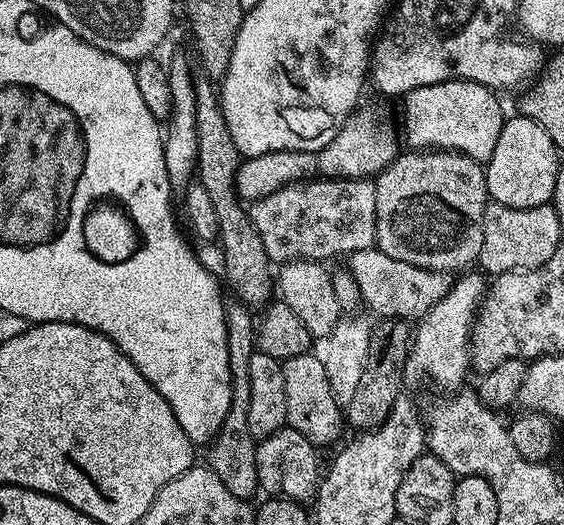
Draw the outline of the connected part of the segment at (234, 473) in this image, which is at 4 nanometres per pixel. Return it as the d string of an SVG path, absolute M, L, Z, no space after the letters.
M233 299L228 302L225 311L225 326L227 327L227 359L233 376L233 398L231 407L227 411L225 425L221 428L215 444L208 450L210 453L209 461L207 461L208 468L213 469L215 475L219 475L219 479L223 479L223 487L227 487L227 491L231 491L231 495L235 495L240 501L249 501L256 493L259 493L255 467L257 445L247 427L247 407L251 403L249 368L251 355L257 349L255 317L249 313L252 313L250 306L244 305L242 301Z

